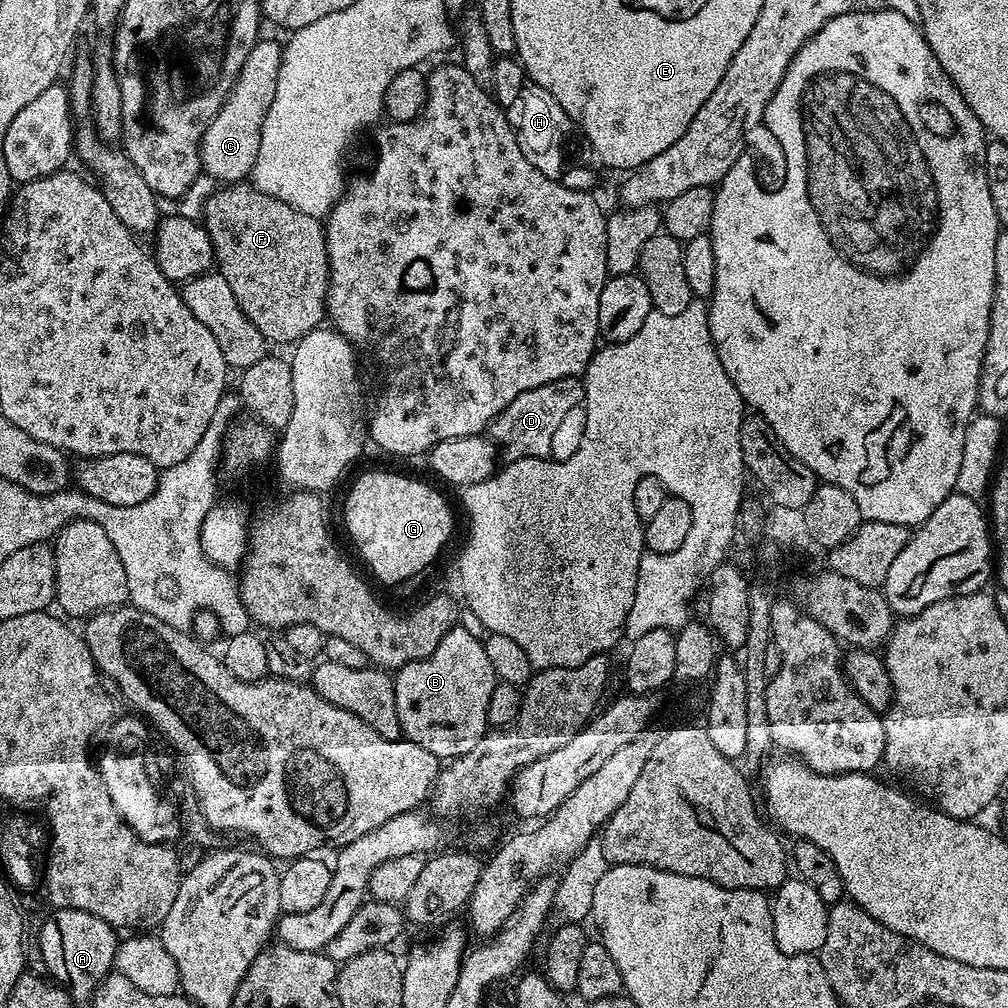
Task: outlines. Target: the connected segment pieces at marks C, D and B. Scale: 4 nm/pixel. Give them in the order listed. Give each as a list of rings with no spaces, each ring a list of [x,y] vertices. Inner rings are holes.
[[[257,39],[246,62],[242,62],[240,77],[228,91],[224,104],[206,126],[200,140],[200,167],[217,182],[225,185],[244,182],[252,175],[252,167],[258,158],[260,135],[270,102],[274,100],[280,69],[281,41]]]
[[[567,376],[558,382],[546,382],[546,386],[526,390],[526,394],[518,394],[518,398],[514,398],[514,402],[506,406],[506,410],[494,417],[490,425],[491,439],[502,449],[503,459],[508,462],[522,458],[551,457],[552,443],[555,442],[564,419],[575,408],[577,411],[581,407],[583,398],[584,385],[575,376]]]
[[[463,626],[451,628],[442,638],[442,642],[438,642],[434,654],[404,664],[395,673],[392,685],[401,737],[422,746],[422,750],[430,750],[430,754],[440,757],[444,762],[454,756],[466,754],[478,743],[478,738],[482,738],[489,731],[486,709],[490,707],[490,694],[497,682],[494,666],[490,666],[490,661],[486,659],[483,639]]]

